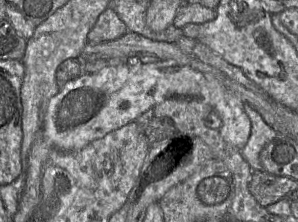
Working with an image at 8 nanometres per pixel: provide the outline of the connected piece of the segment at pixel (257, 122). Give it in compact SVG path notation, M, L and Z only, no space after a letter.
M244 103L244 111L251 120L251 132L246 145L241 149L241 154L253 171L263 170L260 152L279 133L249 104Z

